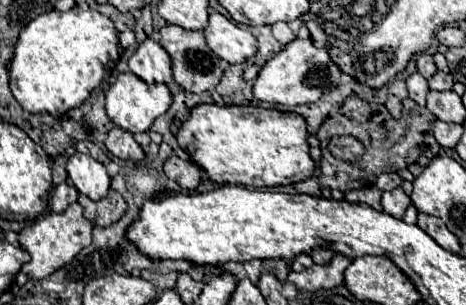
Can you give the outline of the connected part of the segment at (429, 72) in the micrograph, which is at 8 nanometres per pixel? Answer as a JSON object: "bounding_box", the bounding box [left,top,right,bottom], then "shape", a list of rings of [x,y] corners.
{"bounding_box":[417,53,437,79],"shape":[[[429,53],[419,55],[419,57],[417,57],[417,71],[419,71],[425,79],[433,77],[433,73],[437,71],[437,67],[435,67],[435,63],[433,63],[433,55],[429,55]]]}

